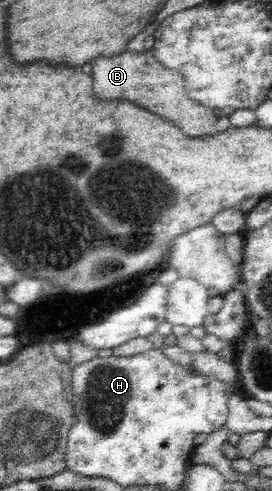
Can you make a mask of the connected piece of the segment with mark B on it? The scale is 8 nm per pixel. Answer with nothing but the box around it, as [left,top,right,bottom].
[94,52,220,138]

